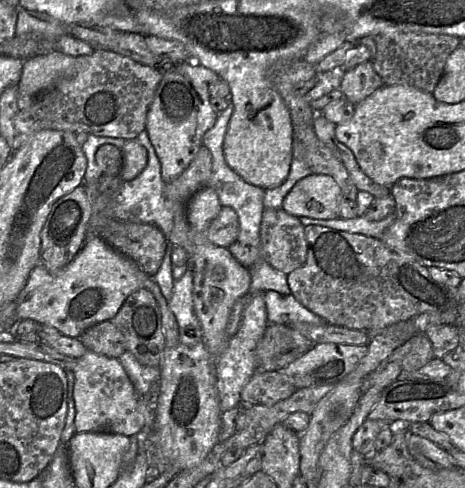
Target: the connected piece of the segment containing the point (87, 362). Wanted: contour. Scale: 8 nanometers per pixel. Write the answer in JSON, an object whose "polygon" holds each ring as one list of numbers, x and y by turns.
{"polygon":[[87,350,77,359,74,377,76,433,111,433,131,439,141,437,145,429,145,420,139,411,140,395,116,358]]}

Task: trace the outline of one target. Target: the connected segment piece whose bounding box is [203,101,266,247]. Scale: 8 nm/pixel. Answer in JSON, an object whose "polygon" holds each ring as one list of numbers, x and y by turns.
{"polygon":[[230,101,227,108,219,113,214,126,203,137,203,146,209,149,212,155,212,173,208,186,215,190,222,207,231,207,235,210,239,220,239,234,237,240,242,245,259,247,260,229,265,211,263,203,265,190,244,181,226,163,224,157,224,140,234,112,234,105]]}

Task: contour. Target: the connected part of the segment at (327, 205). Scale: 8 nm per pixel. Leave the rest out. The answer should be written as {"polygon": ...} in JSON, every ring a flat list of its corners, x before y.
{"polygon":[[310,174,300,179,284,198,282,209,296,217,339,218,341,190,329,175]]}

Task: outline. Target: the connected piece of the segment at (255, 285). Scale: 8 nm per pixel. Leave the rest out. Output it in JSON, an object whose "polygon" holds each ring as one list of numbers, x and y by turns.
{"polygon":[[260,259,248,268,251,276,252,294,263,295,266,291,276,291,283,295,291,294,287,274,272,268,265,260]]}

